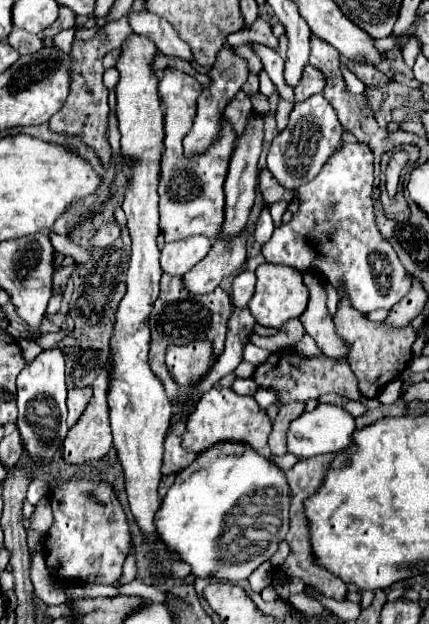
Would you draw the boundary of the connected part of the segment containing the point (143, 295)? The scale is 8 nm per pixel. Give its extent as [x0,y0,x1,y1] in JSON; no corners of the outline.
[109,33,173,537]

